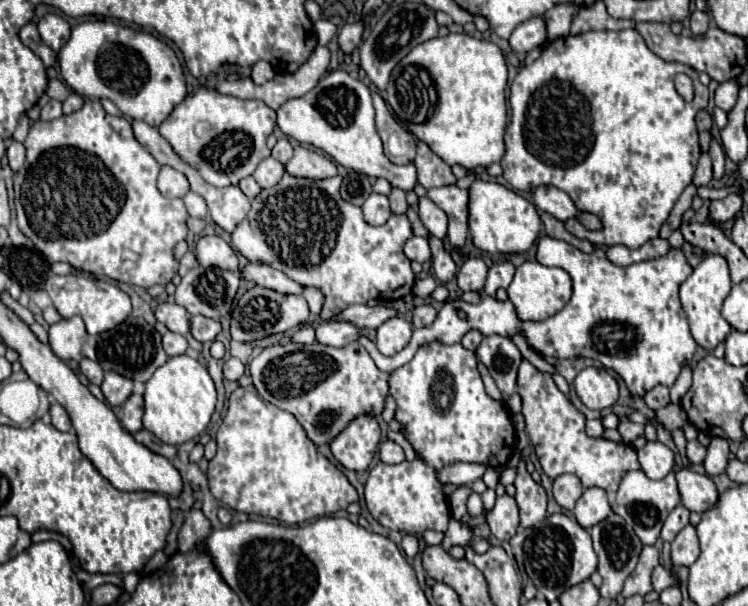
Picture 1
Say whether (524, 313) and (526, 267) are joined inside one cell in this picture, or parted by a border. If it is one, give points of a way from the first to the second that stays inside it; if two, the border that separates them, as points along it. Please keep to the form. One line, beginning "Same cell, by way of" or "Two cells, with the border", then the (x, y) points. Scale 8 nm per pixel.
Same cell, by way of (525, 312)

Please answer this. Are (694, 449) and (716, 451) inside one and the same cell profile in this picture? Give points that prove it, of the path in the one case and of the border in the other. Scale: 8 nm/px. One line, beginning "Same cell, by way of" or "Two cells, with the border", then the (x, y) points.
Two cells, with the border (702, 464), (705, 461), (707, 455), (706, 447)

